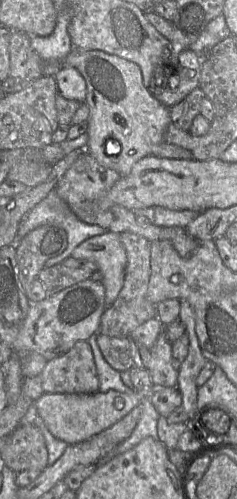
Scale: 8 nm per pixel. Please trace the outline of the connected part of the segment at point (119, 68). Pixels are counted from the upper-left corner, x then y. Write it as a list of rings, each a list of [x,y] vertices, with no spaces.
[[[73,48],[63,65],[76,68],[86,82],[85,104],[89,107],[86,121],[88,141],[86,151],[103,167],[116,171],[121,177],[127,176],[140,159],[152,155],[155,145],[164,142],[165,132],[172,123],[170,112],[147,90],[143,83],[140,67],[129,60],[100,50],[83,50]]]

